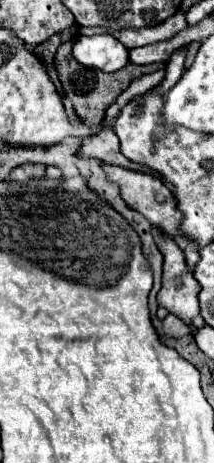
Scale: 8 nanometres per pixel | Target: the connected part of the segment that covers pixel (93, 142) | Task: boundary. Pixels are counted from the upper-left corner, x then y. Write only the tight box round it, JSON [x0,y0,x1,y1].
[77,127,161,177]

